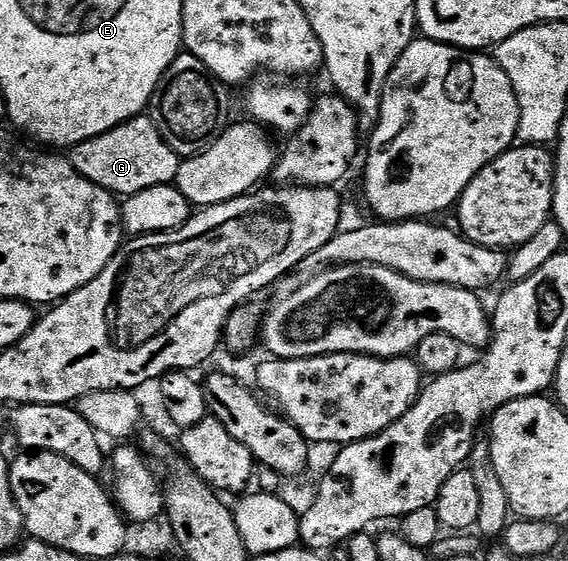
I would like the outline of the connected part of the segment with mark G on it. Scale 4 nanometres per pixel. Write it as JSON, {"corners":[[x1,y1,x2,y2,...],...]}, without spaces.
{"corners":[[147,114,134,116,127,123,97,138,76,144,70,149,69,159,85,179,119,198,132,196,153,186,174,184,181,163,181,157,167,145,165,138,161,138,157,126]]}

